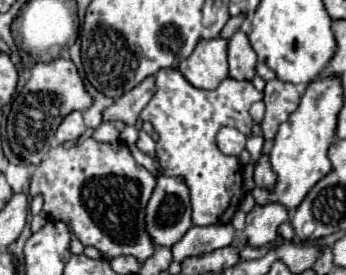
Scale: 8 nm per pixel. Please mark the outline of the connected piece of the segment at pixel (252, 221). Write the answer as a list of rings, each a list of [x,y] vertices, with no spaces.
[[[255,205],[255,209],[247,215],[247,225],[241,237],[249,247],[271,245],[279,235],[279,225],[287,219],[289,213],[283,205]]]

